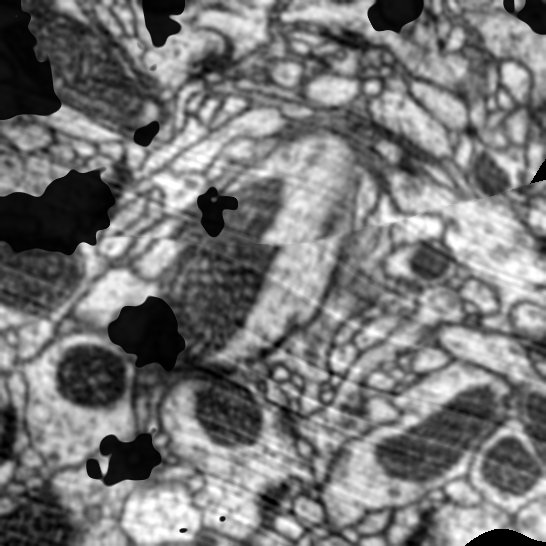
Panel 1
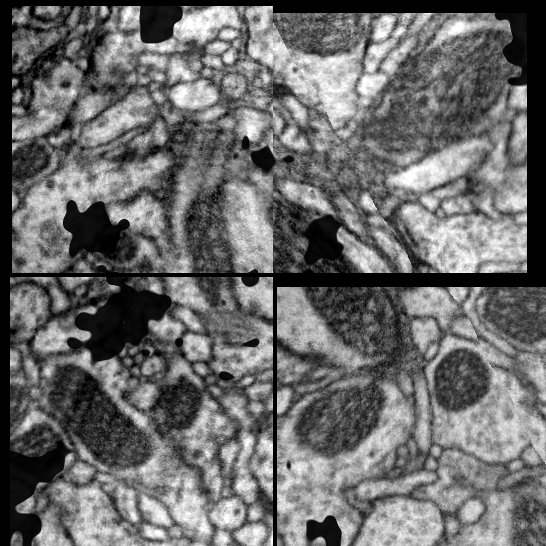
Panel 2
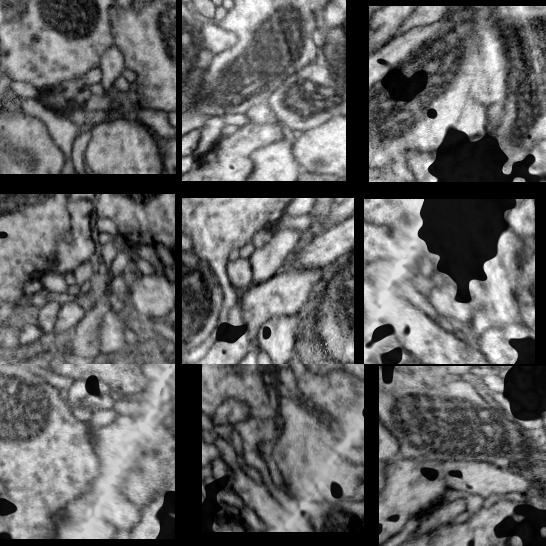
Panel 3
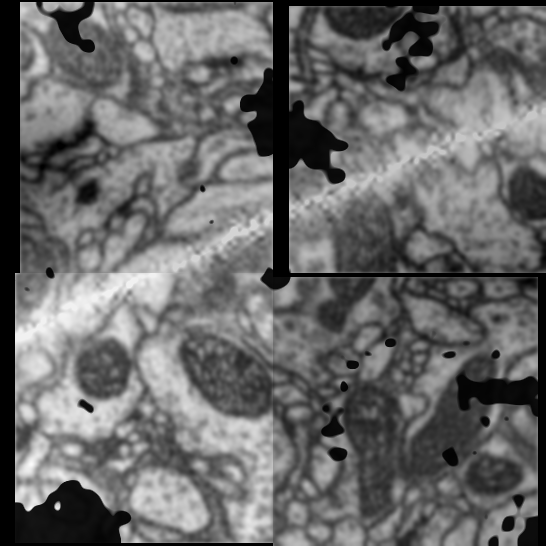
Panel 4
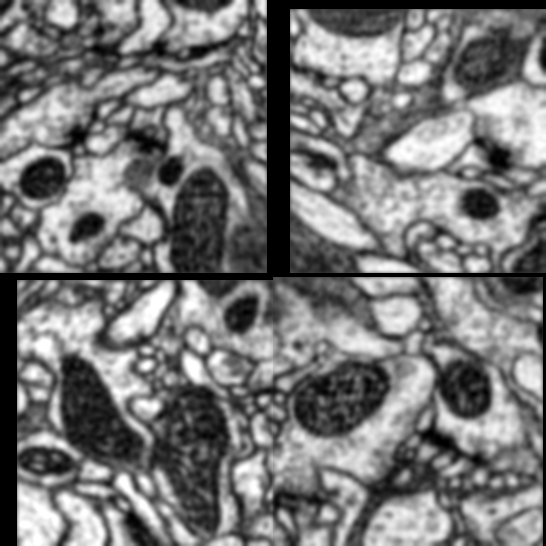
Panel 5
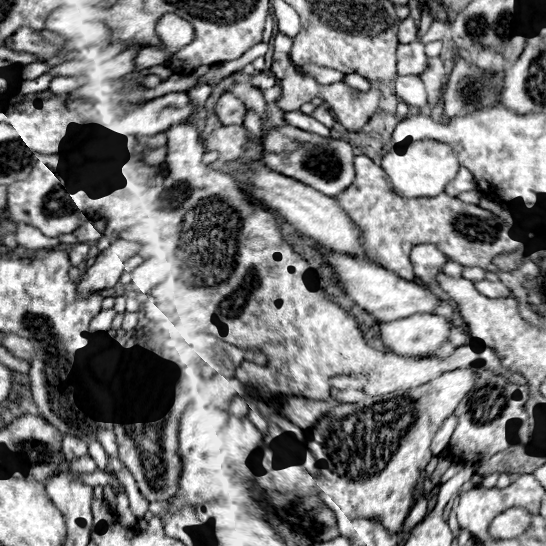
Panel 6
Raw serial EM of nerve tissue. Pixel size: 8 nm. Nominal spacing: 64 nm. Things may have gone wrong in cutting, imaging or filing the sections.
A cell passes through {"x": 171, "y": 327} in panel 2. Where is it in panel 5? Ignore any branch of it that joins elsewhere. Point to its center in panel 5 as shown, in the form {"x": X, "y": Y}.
{"x": 192, "y": 367}

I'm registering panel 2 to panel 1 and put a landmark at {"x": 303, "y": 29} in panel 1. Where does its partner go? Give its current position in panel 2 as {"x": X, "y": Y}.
{"x": 227, "y": 36}

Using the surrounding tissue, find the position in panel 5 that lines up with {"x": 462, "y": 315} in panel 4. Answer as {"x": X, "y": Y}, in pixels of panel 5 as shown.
{"x": 108, "y": 321}

